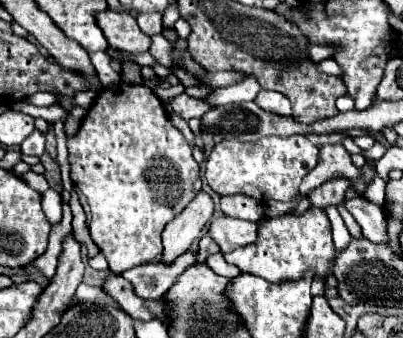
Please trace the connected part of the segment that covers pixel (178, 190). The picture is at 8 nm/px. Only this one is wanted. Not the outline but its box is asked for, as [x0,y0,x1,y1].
[68,82,200,274]

